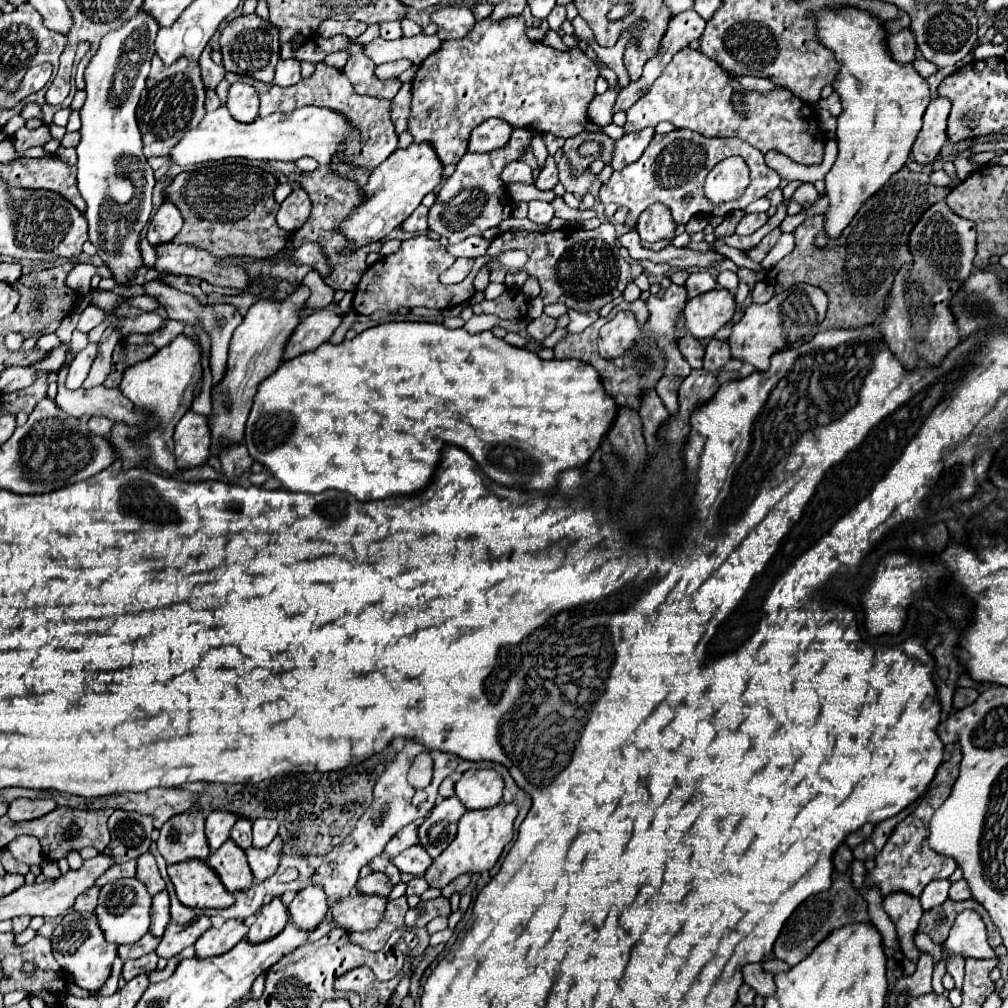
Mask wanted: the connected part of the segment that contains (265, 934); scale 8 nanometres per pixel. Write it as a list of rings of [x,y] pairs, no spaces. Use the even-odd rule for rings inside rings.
[[[280,897],[272,899],[268,905],[264,905],[258,913],[258,919],[254,921],[254,925],[250,927],[246,941],[248,943],[264,943],[276,935],[280,935],[280,931],[286,927],[288,923],[288,911],[282,905]]]

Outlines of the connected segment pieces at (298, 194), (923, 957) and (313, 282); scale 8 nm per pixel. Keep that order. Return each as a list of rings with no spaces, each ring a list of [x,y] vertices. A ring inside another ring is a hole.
[[[294,189],[292,195],[288,199],[284,199],[284,203],[280,205],[278,225],[284,231],[294,233],[306,223],[310,209],[312,209],[312,203],[308,199],[308,193],[304,189]]]
[[[920,953],[916,973],[910,977],[900,977],[896,983],[904,985],[902,989],[910,989],[910,995],[920,995],[920,993],[926,995],[932,991],[932,971],[934,971],[932,957],[928,953]]]
[[[310,271],[304,281],[306,287],[310,289],[310,297],[308,297],[308,305],[306,309],[324,309],[328,305],[332,305],[332,289],[322,281],[318,271]]]

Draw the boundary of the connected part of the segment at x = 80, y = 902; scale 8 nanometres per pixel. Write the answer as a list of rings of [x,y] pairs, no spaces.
[[[98,887],[88,889],[84,895],[80,895],[80,899],[74,901],[72,909],[74,911],[82,911],[82,913],[92,913],[96,909],[96,903],[98,903],[98,893],[100,893]]]

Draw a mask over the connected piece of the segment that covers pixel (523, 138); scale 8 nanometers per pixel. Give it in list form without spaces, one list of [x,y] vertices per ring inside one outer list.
[[[514,128],[506,147],[490,153],[466,153],[456,165],[456,171],[446,179],[436,203],[430,207],[428,227],[440,233],[448,243],[460,243],[466,237],[482,235],[486,229],[498,227],[500,221],[508,219],[512,215],[512,199],[500,179],[500,173],[508,163],[518,161],[528,151],[530,139],[532,131]]]

